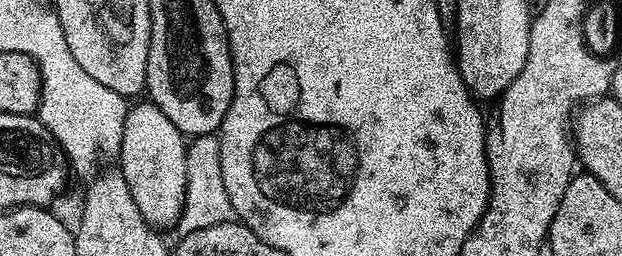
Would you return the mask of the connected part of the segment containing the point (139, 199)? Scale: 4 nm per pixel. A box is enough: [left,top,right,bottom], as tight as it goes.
[117,102,187,228]

